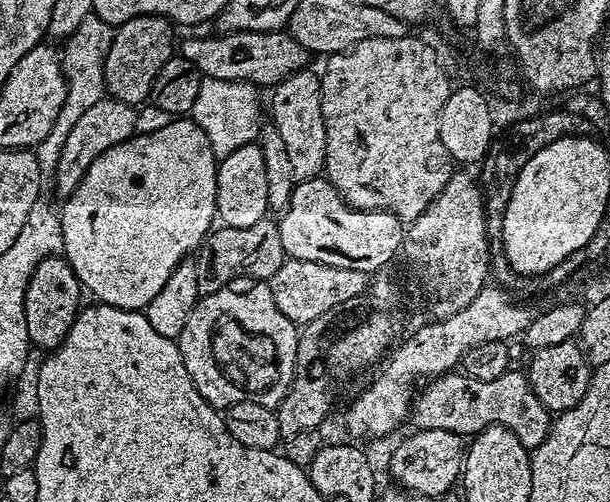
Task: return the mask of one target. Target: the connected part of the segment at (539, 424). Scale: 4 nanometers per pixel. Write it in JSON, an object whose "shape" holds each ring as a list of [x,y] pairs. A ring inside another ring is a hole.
{"shape":[[[517,368],[495,380],[475,380],[464,372],[441,374],[426,381],[411,403],[411,422],[422,430],[446,430],[462,436],[475,436],[488,426],[502,426],[515,432],[528,451],[541,444],[550,429],[551,412],[535,396],[528,377]]]}

